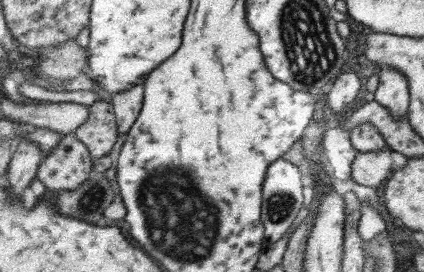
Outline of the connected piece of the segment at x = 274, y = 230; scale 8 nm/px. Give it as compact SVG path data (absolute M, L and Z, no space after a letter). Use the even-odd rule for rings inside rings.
M278 158L266 168L265 177L261 186L261 213L260 221L264 226L264 238L266 246L279 241L282 234L288 229L298 210L303 206L302 177L298 167L292 163Z

